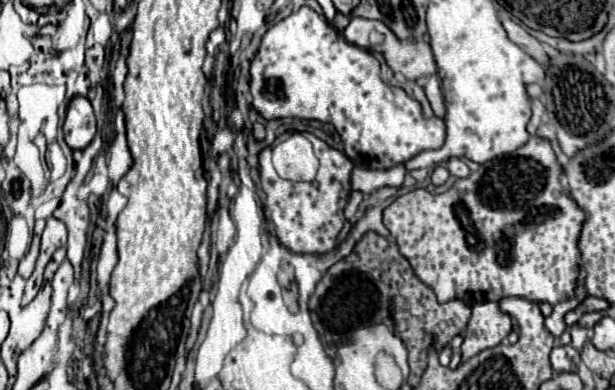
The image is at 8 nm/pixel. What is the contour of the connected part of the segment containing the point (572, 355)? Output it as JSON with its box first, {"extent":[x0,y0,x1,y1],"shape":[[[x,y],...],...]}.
{"extent":[550,346,580,372],"shape":[[[556,346],[550,354],[552,370],[558,372],[578,372],[580,366],[580,352],[572,346]]]}

